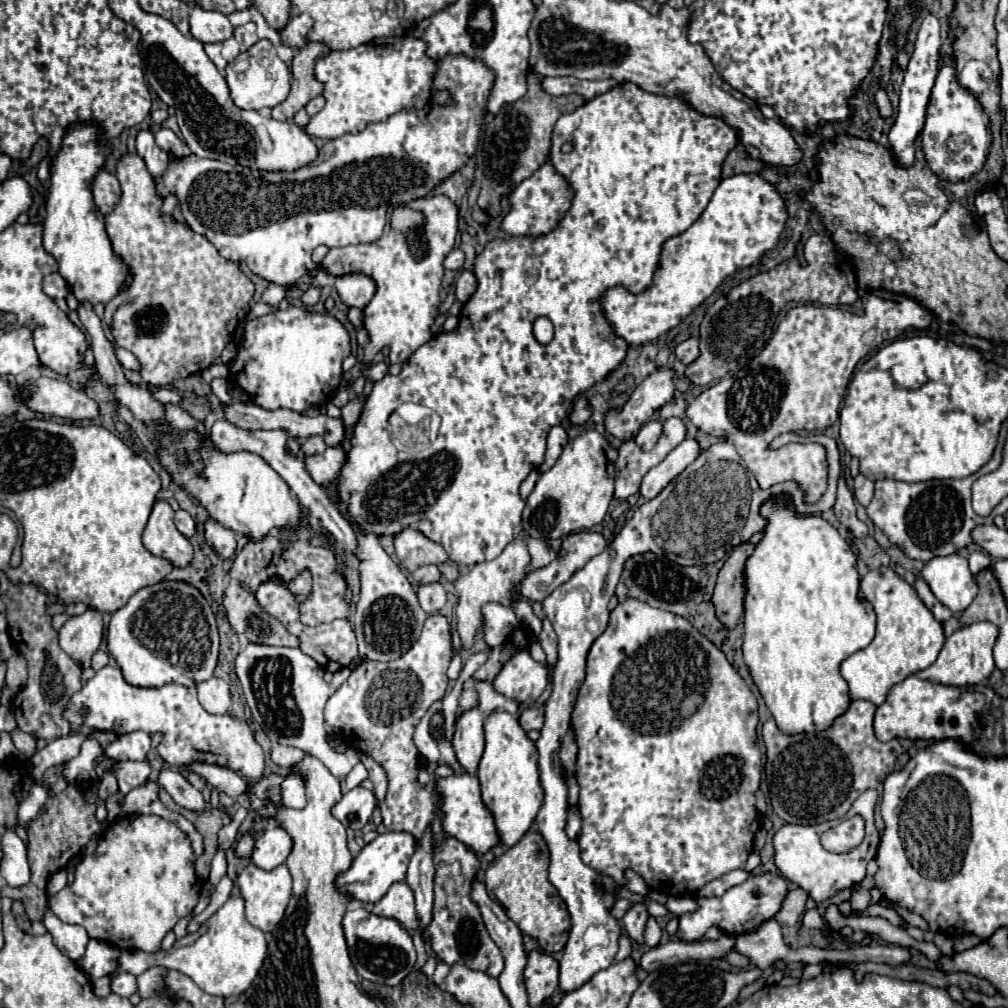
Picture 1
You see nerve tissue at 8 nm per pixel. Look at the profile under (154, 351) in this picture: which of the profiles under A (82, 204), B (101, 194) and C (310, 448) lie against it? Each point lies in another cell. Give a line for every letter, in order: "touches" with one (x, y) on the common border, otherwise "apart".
A: touches (119, 258)
B: touches (120, 192)
C: apart

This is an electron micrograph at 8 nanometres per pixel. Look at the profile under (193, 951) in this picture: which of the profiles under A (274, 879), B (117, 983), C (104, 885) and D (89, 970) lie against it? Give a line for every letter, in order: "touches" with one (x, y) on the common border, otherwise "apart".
A: touches (248, 921)
B: touches (127, 971)
C: touches (142, 951)
D: touches (119, 959)

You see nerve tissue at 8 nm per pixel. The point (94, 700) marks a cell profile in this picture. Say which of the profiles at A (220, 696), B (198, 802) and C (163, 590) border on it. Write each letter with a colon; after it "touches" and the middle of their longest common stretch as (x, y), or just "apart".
A: touches (204, 707)
B: touches (170, 766)
C: touches (151, 687)

